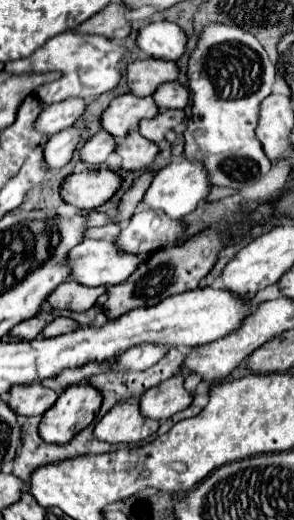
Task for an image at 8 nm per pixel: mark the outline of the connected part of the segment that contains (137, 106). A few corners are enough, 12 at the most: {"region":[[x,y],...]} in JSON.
{"region":[[152,97],[112,99],[102,129],[122,139],[158,113]]}

